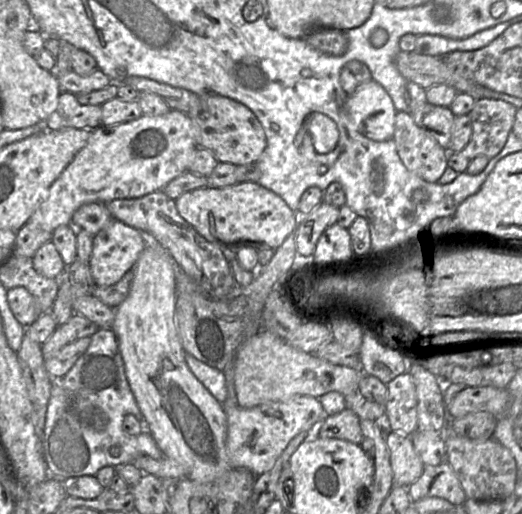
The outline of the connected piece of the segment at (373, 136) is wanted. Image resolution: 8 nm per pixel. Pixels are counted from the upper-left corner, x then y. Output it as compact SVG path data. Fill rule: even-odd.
M373 79L348 96L346 110L357 131L368 139L381 142L393 138L397 110L388 93Z

